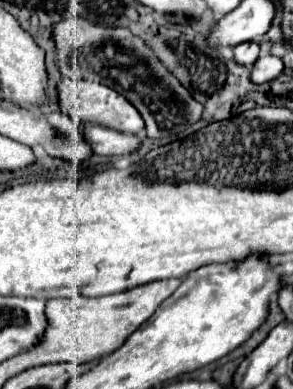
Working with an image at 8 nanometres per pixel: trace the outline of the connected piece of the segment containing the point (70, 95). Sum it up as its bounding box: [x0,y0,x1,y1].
[58,81,145,133]

